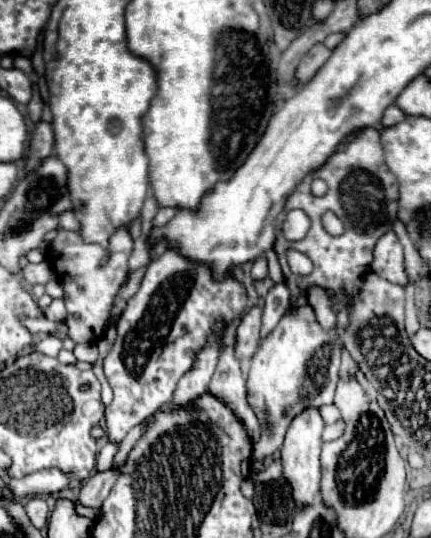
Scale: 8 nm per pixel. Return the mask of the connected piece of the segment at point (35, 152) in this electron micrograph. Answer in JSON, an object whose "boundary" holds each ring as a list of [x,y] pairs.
{"boundary":[[[38,123],[34,133],[32,133],[32,141],[30,141],[30,159],[28,159],[28,171],[32,171],[34,167],[40,165],[40,157],[50,157],[54,147],[54,135],[52,135],[52,127],[48,123]]]}

